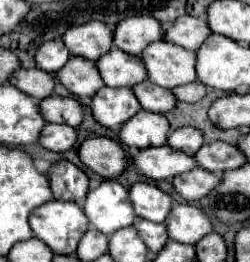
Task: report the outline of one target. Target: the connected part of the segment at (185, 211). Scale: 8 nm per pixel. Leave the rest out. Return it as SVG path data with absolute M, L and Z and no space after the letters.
M176 204L166 220L166 226L172 240L192 246L214 230L210 218L200 208L188 204Z

